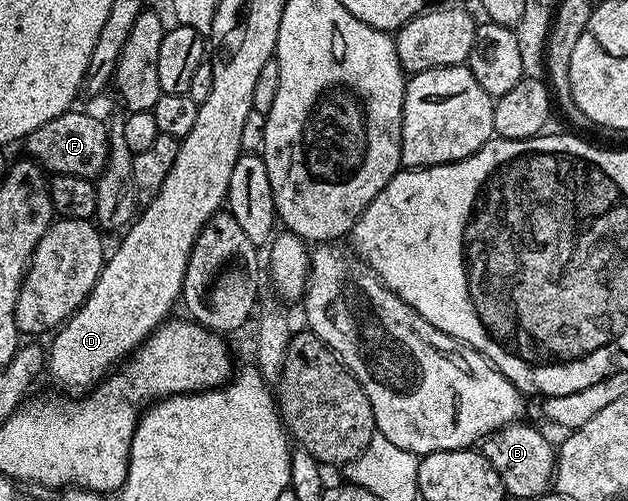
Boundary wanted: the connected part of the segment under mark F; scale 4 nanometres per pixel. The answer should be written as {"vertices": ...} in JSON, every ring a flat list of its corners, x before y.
{"vertices":[[68,110,45,122,25,137,26,155,38,162,48,173,65,176,98,177,107,164,108,125,87,112]]}

